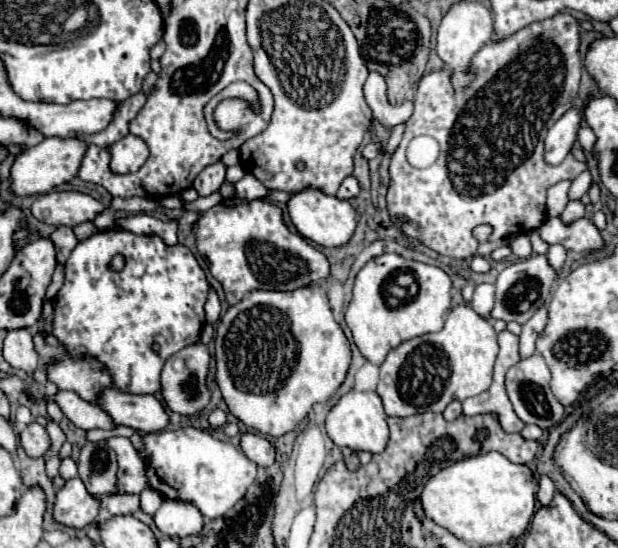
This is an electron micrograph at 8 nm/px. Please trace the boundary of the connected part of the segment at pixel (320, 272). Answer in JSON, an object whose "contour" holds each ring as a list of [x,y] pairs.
{"contour":[[[236,196],[200,214],[196,222],[196,246],[206,260],[210,274],[222,284],[226,302],[238,304],[252,290],[292,292],[304,286],[322,284],[330,276],[328,258],[294,234],[282,216],[282,208],[268,200],[240,200]]]}

